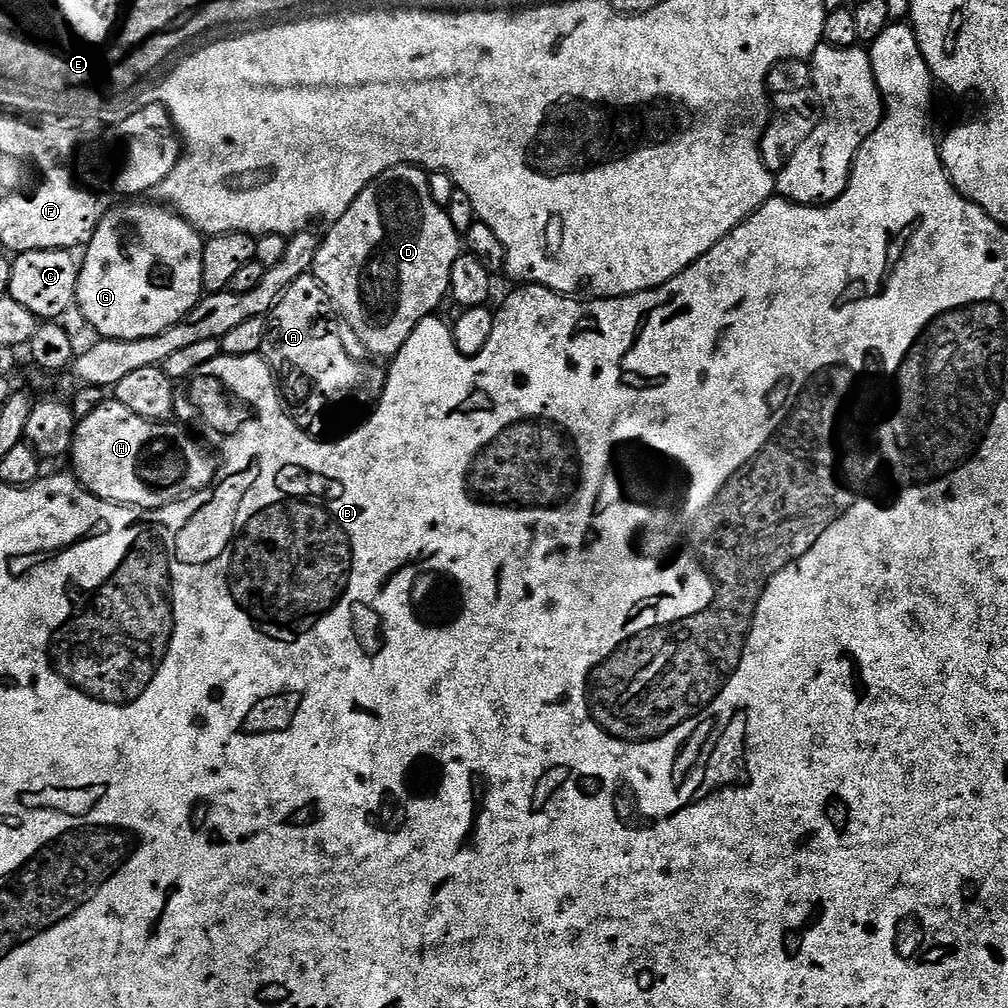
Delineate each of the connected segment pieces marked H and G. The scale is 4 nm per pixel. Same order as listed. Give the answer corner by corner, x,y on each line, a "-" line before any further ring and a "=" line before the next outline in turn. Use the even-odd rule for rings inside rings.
115,398
105,399
92,414
78,420
70,461
71,471
80,486
92,492
99,500
108,500
111,504
127,504
129,508
161,508
183,500
185,496
193,496
203,488
211,488
216,476
217,461
207,456
186,433
183,427
175,428
172,422
147,420
134,410
126,410
122,402
=
124,202
121,208
112,208
103,213
98,222
98,226
94,230
94,234
90,238
90,242
83,249
84,260
80,264
80,277
78,278
78,286
76,287
76,304
82,310
87,327
93,328
97,333
97,337
105,340
141,340
142,338
150,338
154,334
162,334
162,330
166,330
170,326
174,326
186,314
190,314
190,310
194,310
194,306
205,295
202,282
202,250
204,249
205,237
192,228
182,219
179,214
173,212
167,206
156,204
140,204
144,202

